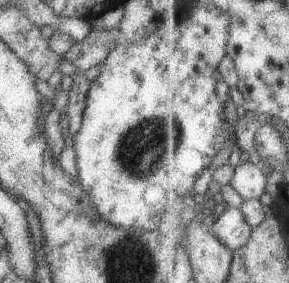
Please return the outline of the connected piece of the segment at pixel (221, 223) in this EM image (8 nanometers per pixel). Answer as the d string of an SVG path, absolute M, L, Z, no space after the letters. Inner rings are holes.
M240 207L225 210L212 225L216 237L233 251L247 245L252 236L252 229Z

